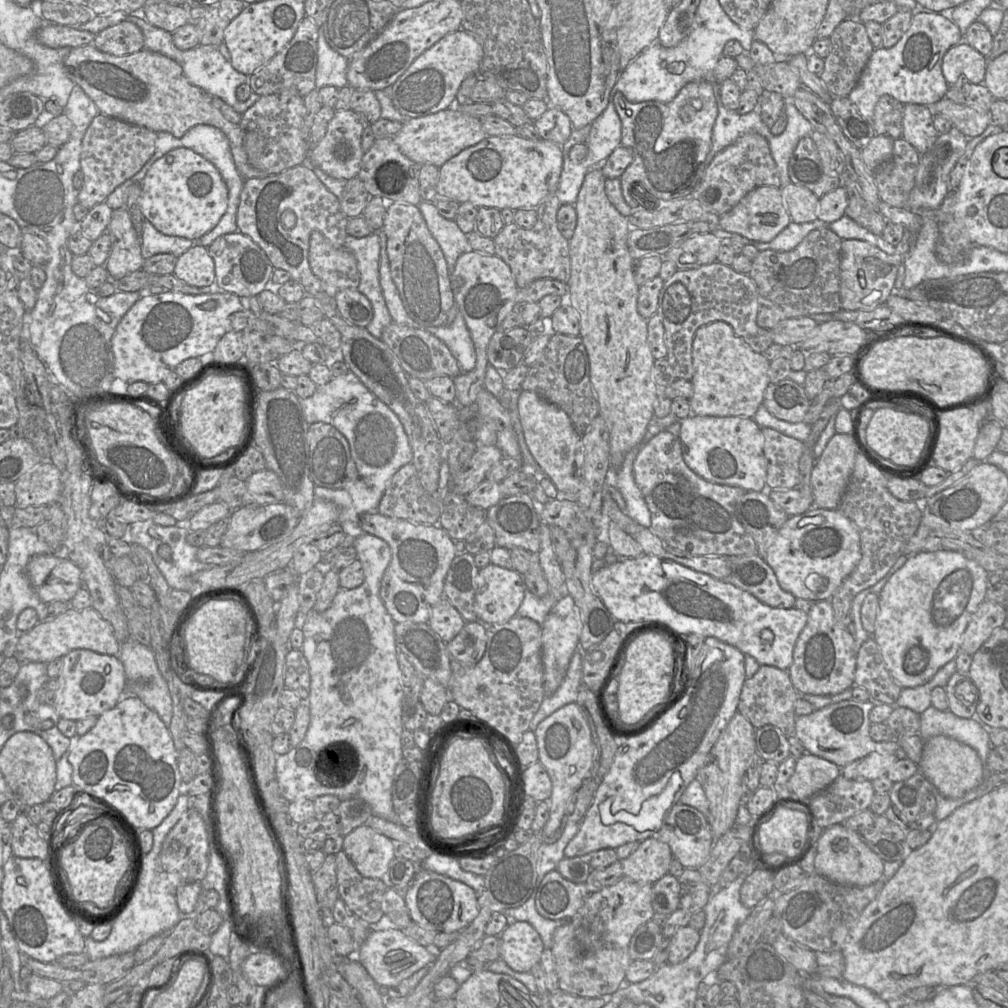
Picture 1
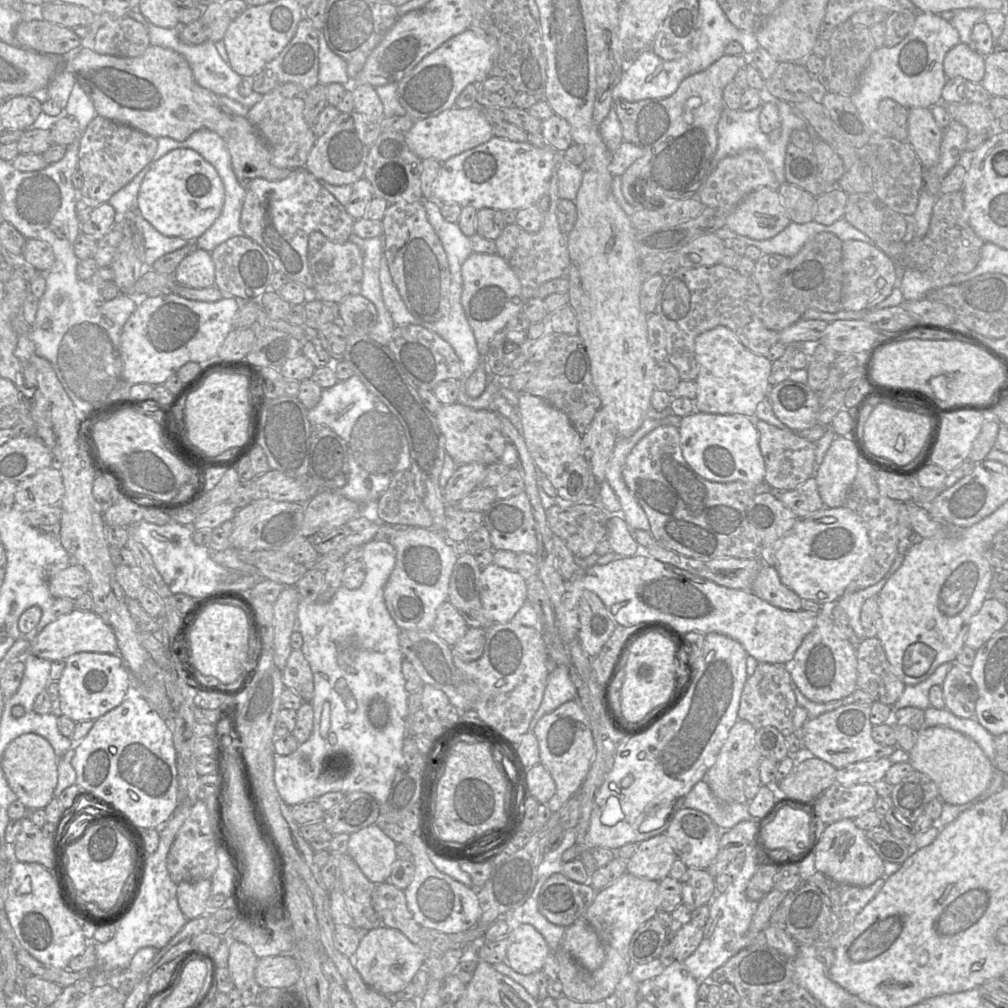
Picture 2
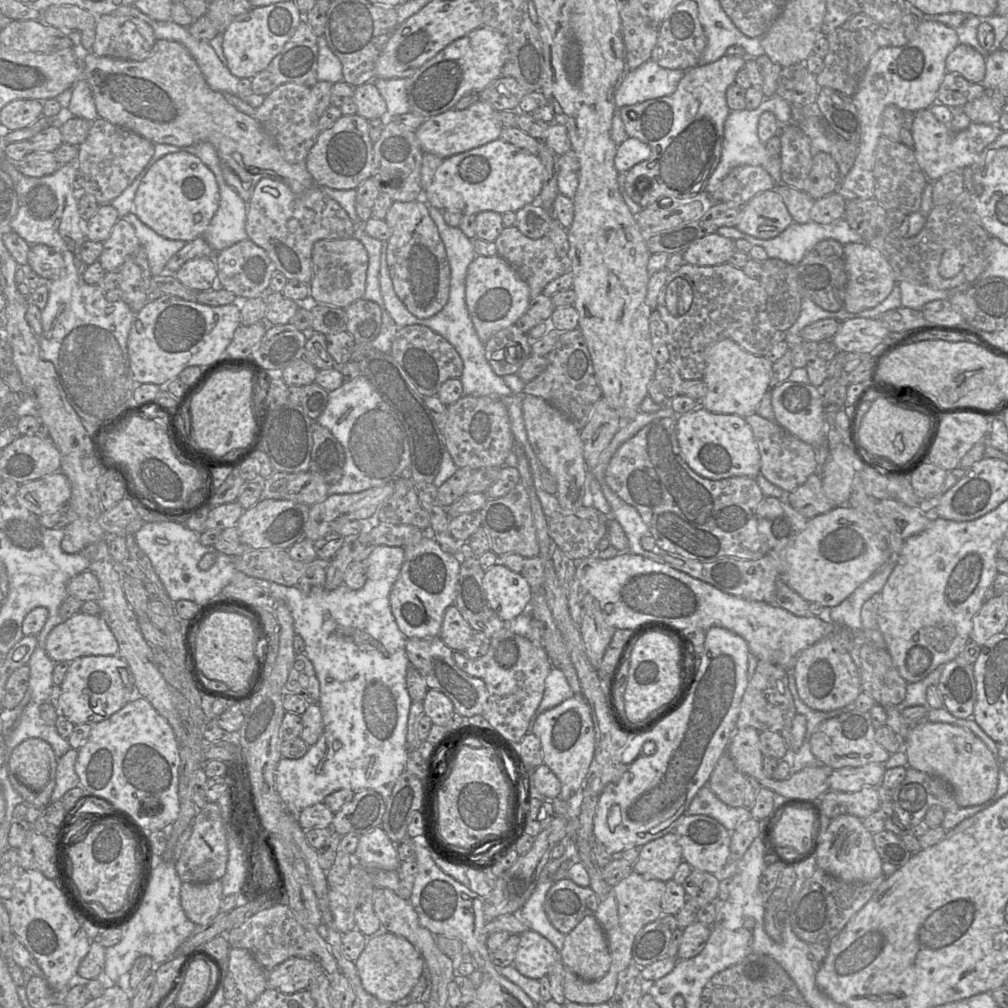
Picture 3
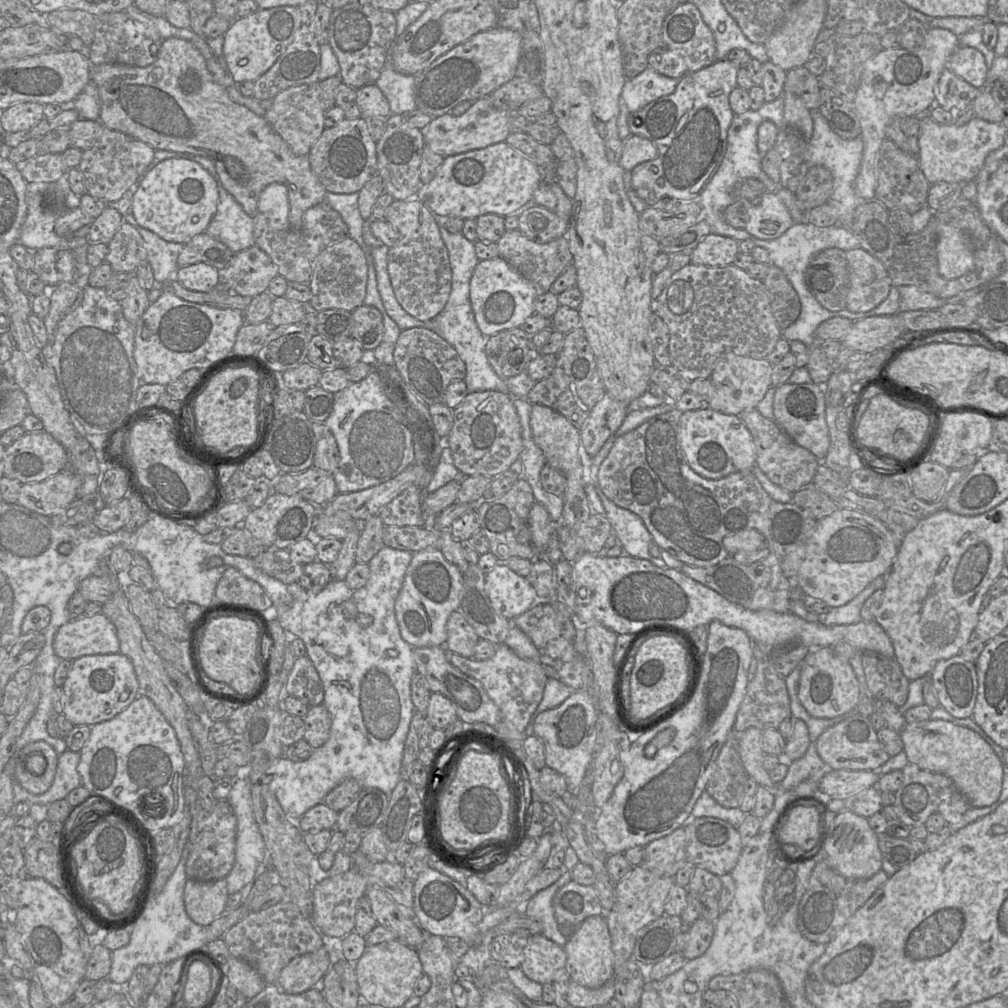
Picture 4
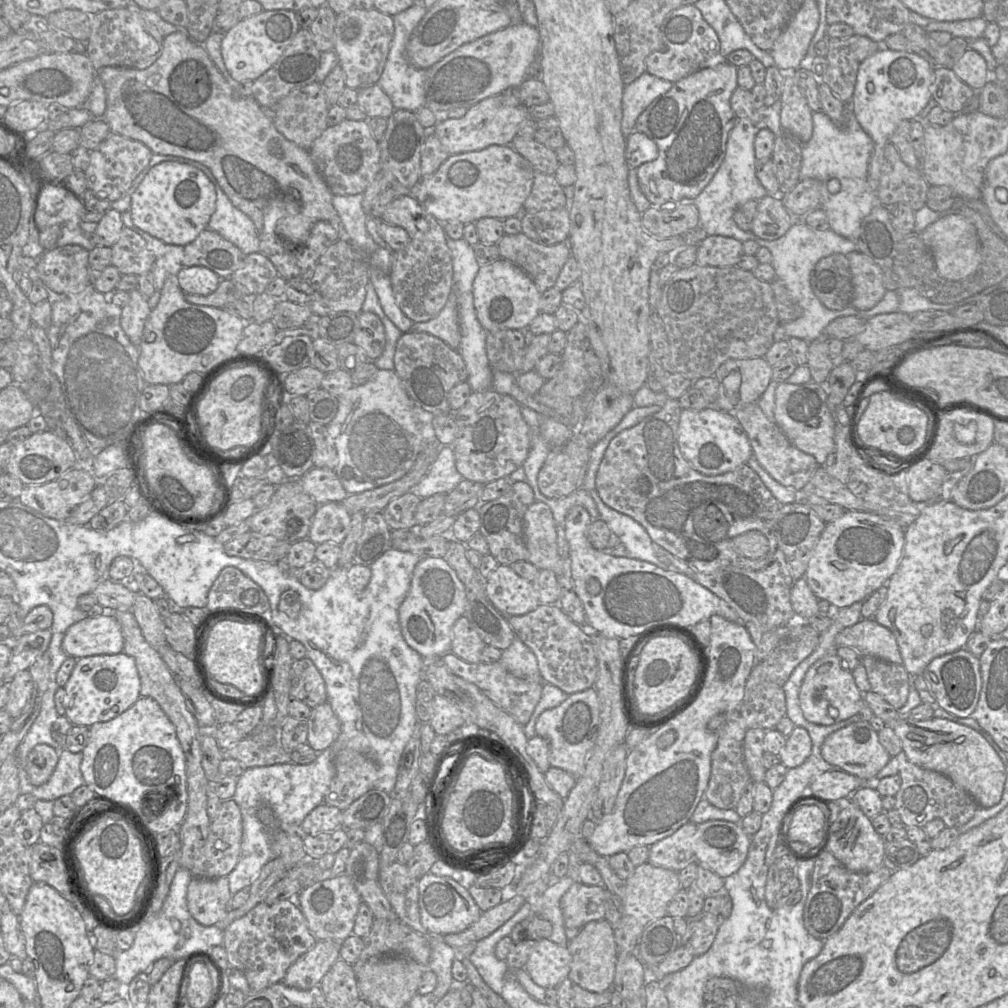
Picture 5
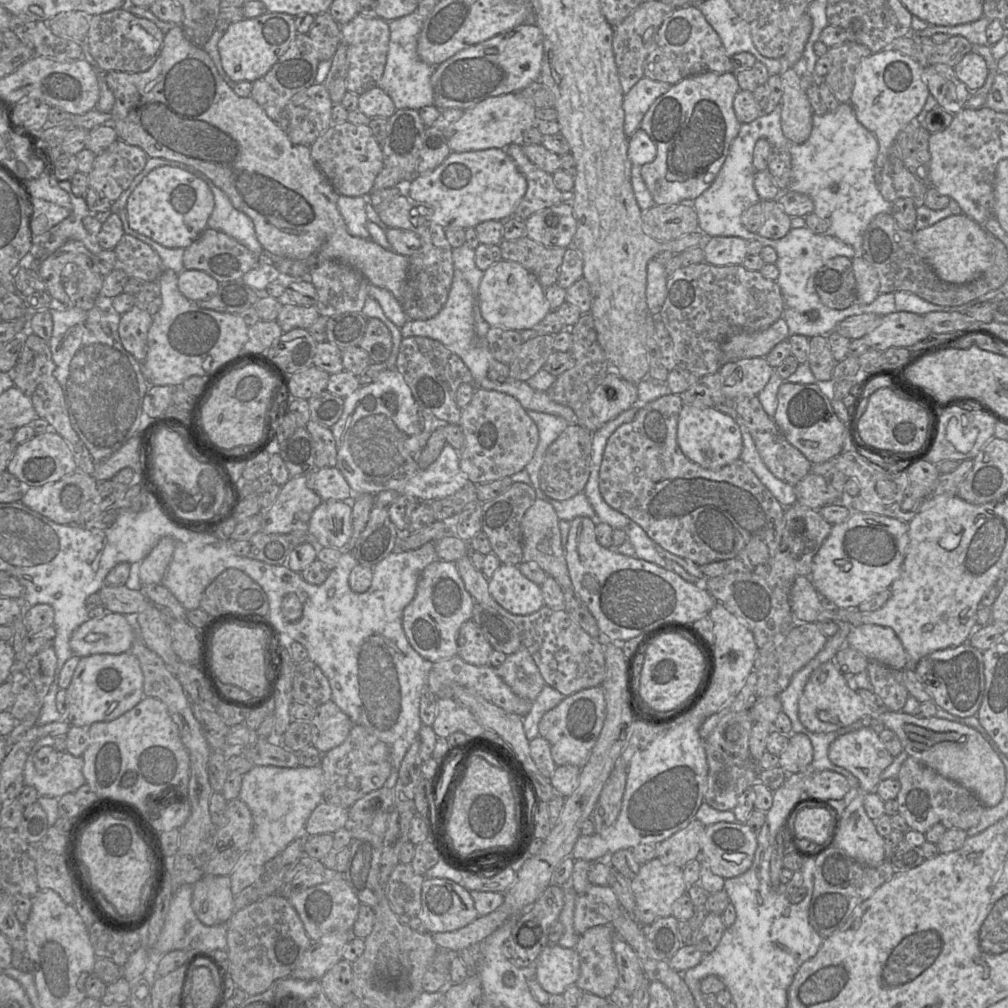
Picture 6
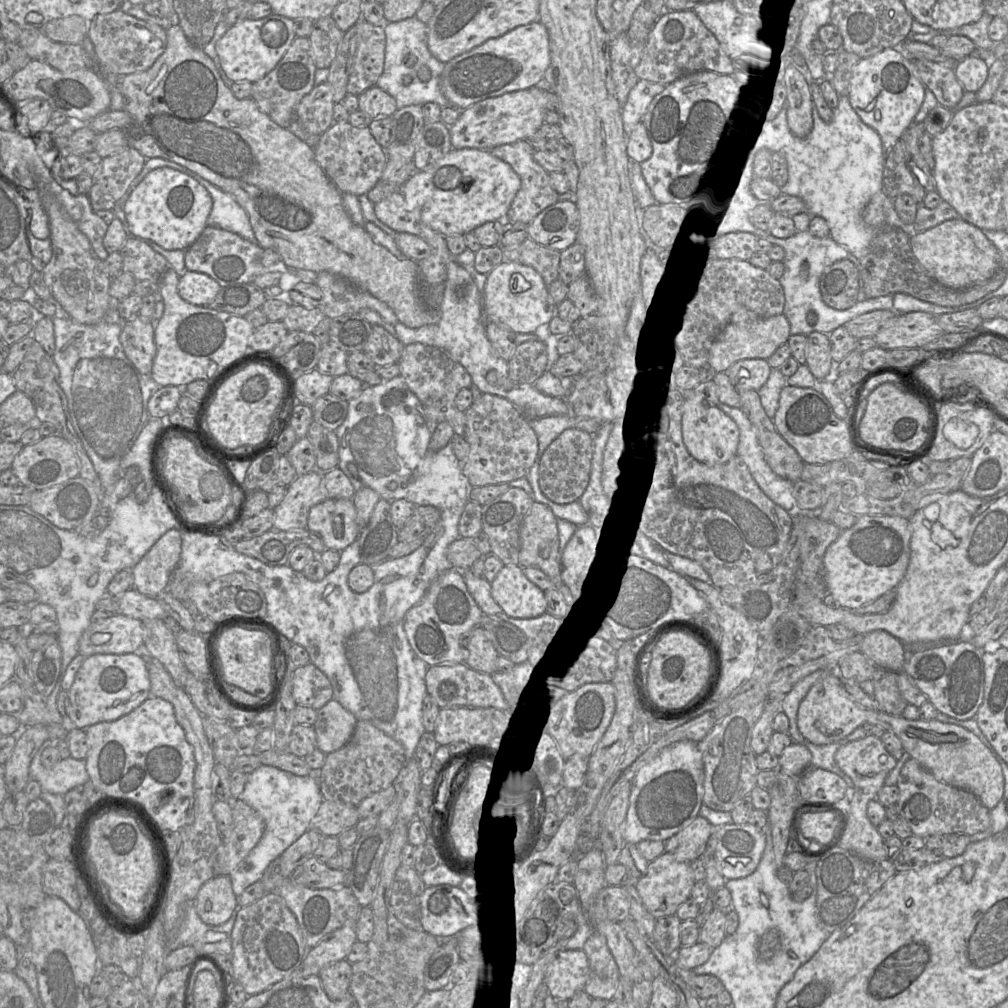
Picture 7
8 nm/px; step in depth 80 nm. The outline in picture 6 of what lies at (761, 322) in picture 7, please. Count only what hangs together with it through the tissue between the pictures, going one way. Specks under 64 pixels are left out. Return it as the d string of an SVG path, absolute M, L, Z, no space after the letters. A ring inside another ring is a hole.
M782 317L766 330L735 335L721 347L724 363L765 357L778 343L788 340L789 336L787 323Z

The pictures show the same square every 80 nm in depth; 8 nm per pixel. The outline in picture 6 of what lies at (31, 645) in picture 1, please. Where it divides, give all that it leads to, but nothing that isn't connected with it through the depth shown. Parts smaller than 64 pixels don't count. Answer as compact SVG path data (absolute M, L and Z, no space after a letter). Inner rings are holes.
M107 612L102 618L89 618L77 627L69 645L78 657L120 654L130 651L135 637L135 617Z

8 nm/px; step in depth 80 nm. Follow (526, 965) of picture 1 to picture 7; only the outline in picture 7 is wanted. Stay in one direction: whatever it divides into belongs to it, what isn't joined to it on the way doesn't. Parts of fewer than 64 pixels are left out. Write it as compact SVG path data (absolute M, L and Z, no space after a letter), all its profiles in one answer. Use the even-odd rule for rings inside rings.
M562 950L548 965L544 983L553 998L568 1001L578 991L583 991L589 978L589 962L583 950Z

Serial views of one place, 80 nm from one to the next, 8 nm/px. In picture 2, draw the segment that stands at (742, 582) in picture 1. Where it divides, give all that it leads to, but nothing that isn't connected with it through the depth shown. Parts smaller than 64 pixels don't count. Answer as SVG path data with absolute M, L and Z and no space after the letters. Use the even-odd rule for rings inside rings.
M762 566L752 582L751 591L772 606L794 612L801 610L802 599L781 582L772 566Z

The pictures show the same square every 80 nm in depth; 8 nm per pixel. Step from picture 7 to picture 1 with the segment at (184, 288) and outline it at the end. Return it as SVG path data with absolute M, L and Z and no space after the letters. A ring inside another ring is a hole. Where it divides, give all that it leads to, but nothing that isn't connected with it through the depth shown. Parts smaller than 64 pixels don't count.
M193 245L178 257L173 274L194 287L206 287L215 283L215 264L207 248Z

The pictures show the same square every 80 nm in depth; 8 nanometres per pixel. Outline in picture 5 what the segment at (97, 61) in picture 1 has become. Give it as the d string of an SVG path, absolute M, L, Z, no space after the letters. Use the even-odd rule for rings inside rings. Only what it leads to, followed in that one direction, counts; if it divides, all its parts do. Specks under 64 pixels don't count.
M184 30L176 31L164 37L162 53L150 67L143 70L125 67L103 67L99 71L96 71L96 75L101 79L106 92L106 110L101 119L109 125L112 133L143 143L153 154L180 156L200 162L206 166L211 171L232 205L253 221L258 233L260 233L263 228L266 208L268 206L279 206L282 210L282 217L276 224L276 234L291 245L304 244L309 238L313 225L318 221L328 221L337 230L339 239L347 239L341 219L332 204L333 193L318 172L309 151L287 140L276 129L272 118L262 111L262 106L259 105L252 96L242 97L238 93L236 94L234 88L219 72L205 50L204 45L198 44L190 39Z

